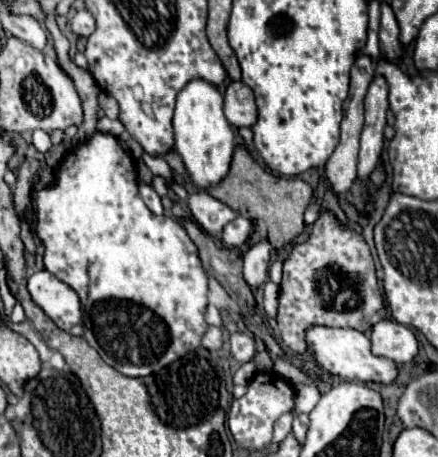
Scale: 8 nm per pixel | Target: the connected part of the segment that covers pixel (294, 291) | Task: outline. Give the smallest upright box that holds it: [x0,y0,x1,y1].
[277,211,385,355]

